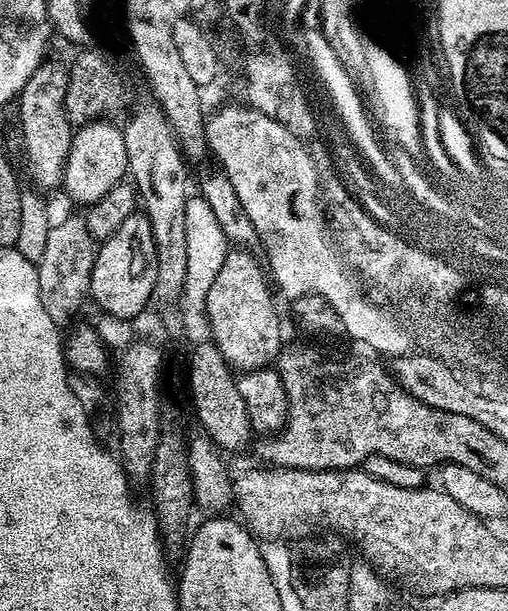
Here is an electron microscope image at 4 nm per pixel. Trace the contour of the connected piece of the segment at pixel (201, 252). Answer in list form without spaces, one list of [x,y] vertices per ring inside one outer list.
[[[199,194],[190,195],[187,202],[187,282],[183,282],[181,313],[185,327],[184,339],[190,345],[199,344],[210,339],[209,314],[207,308],[207,290],[211,282],[219,275],[223,258],[231,245],[226,240],[211,206]]]

